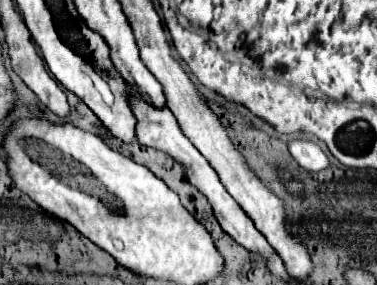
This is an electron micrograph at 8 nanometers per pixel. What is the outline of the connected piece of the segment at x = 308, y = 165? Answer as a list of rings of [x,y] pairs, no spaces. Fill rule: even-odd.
[[[296,139],[296,141],[292,141],[288,145],[288,149],[290,149],[292,157],[296,159],[296,163],[302,169],[310,171],[310,173],[322,171],[322,169],[326,169],[330,165],[326,153],[318,145],[314,145],[312,141],[308,141],[308,139]]]

